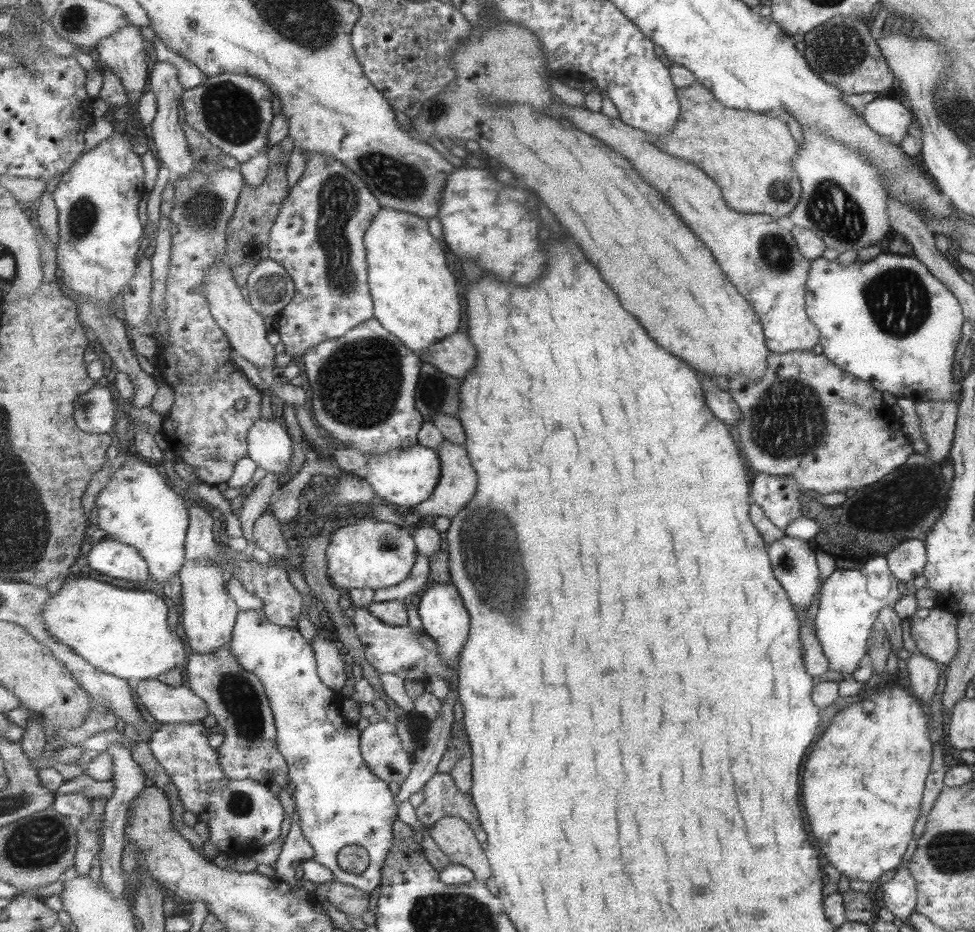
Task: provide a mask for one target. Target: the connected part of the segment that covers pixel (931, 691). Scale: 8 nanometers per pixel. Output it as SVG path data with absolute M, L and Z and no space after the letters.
M918 651L905 654L905 662L910 682L909 690L916 698L921 699L921 705L928 709L937 688L939 666Z

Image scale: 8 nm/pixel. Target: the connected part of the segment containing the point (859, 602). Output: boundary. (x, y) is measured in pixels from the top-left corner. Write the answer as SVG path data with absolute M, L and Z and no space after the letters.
M876 556L862 567L836 568L823 580L820 586L818 607L813 622L816 639L820 643L824 657L828 659L829 670L841 672L848 678L858 668L861 656L865 654L865 640L873 620L885 606L893 607L900 599L899 580L889 570L885 557Z

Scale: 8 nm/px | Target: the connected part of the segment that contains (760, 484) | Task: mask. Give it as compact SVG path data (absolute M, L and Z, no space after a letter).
M757 473L753 478L753 502L777 528L784 529L801 516L799 494L801 488L790 476Z

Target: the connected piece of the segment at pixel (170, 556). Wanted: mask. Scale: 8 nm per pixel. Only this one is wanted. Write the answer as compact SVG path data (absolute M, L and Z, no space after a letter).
M145 457L125 458L95 501L98 527L107 532L108 538L136 548L148 562L151 580L163 585L178 576L187 561L190 510L186 503L173 490L161 467Z

